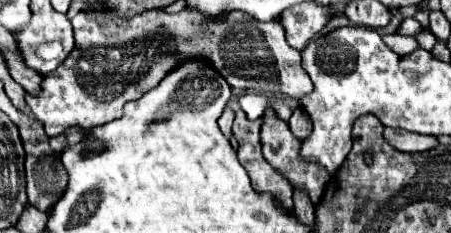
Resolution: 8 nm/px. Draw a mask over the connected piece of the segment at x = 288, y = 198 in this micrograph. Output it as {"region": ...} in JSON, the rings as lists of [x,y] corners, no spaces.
{"region":[[[237,111],[235,115],[235,137],[239,143],[239,161],[245,167],[245,171],[251,177],[253,189],[259,193],[273,193],[287,211],[293,212],[293,188],[289,181],[275,171],[261,153],[261,141],[259,141],[259,129],[261,119],[249,121],[243,111]]]}

